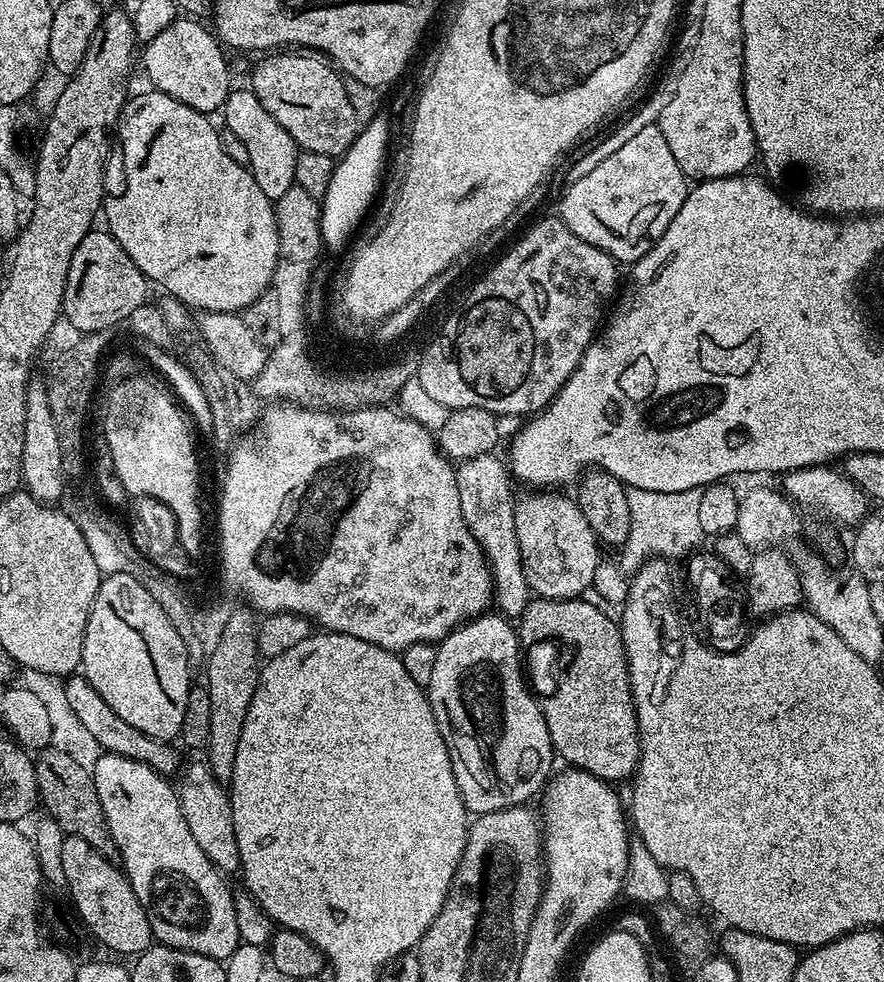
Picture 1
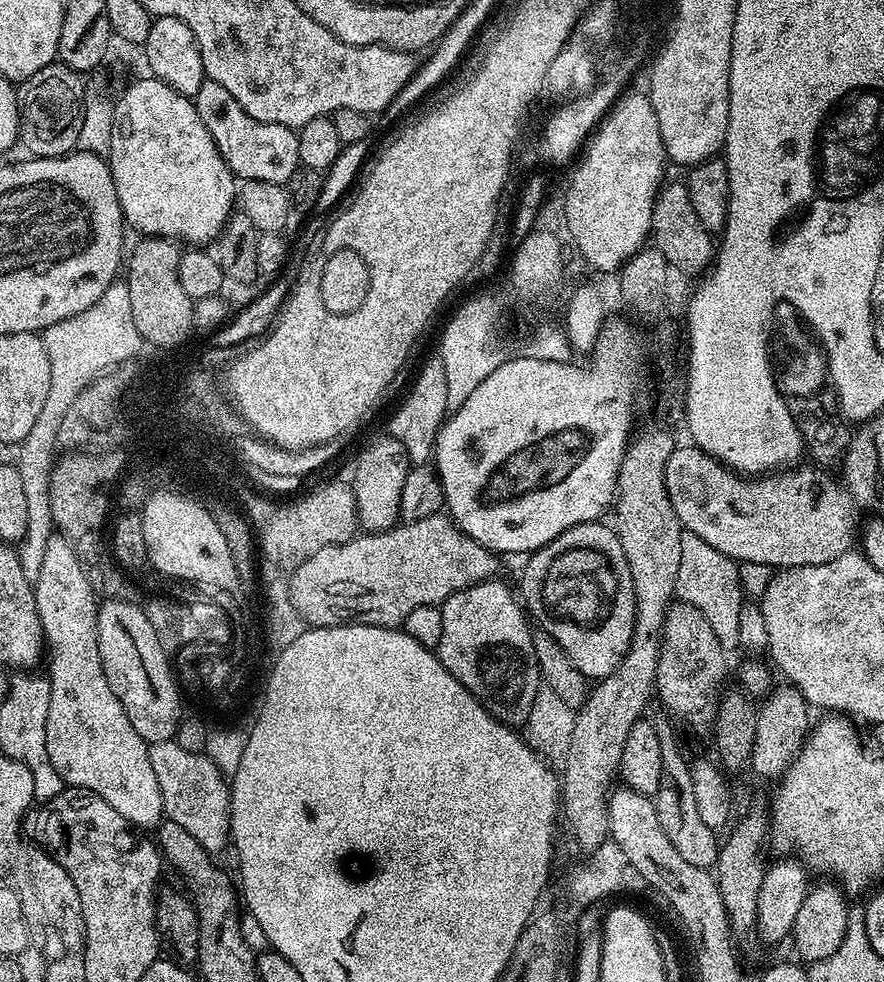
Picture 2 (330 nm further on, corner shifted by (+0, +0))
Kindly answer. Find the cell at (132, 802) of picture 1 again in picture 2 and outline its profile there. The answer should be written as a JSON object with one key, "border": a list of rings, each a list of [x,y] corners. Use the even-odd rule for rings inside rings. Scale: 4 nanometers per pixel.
{"border":[[[59,534],[49,536],[46,542],[46,550],[43,551],[42,568],[38,573],[38,578],[34,581],[34,591],[36,593],[36,609],[44,631],[44,643],[48,655],[46,677],[50,684],[50,708],[46,719],[46,751],[49,754],[50,762],[53,763],[54,770],[64,780],[65,785],[73,788],[85,788],[94,794],[98,794],[106,802],[110,802],[110,806],[114,806],[114,810],[118,810],[118,814],[122,814],[122,818],[126,818],[133,828],[137,830],[148,830],[144,828],[155,829],[165,819],[165,815],[162,790],[158,790],[158,778],[154,778],[154,769],[150,767],[150,754],[148,753],[150,745],[147,740],[142,738],[142,734],[138,734],[138,730],[134,730],[133,724],[130,723],[130,718],[126,718],[126,710],[122,710],[122,702],[118,702],[118,694],[114,694],[114,690],[110,690],[110,682],[106,682],[106,670],[102,670],[102,658],[98,654],[96,613],[93,611],[93,607],[97,603],[92,598],[97,593],[90,590],[90,582],[87,580],[85,565],[82,563],[78,553],[72,549],[71,540]]]}

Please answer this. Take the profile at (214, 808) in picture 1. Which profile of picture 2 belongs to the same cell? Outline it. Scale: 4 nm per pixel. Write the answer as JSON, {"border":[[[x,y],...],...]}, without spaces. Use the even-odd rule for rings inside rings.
{"border":[[[174,738],[151,745],[148,753],[150,754],[150,767],[154,769],[154,778],[158,778],[158,790],[162,790],[165,817],[178,822],[207,853],[216,854],[224,847],[227,849],[232,835],[232,798],[226,776],[204,752],[182,750],[182,746],[178,746]]]}

